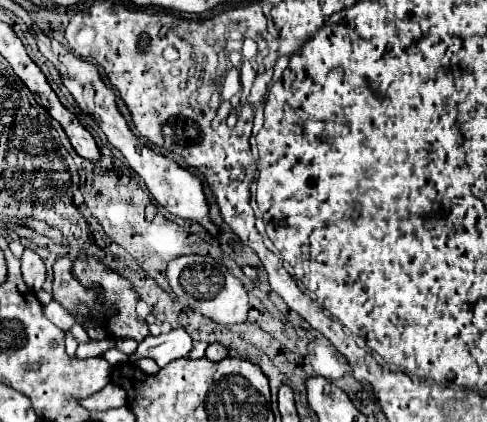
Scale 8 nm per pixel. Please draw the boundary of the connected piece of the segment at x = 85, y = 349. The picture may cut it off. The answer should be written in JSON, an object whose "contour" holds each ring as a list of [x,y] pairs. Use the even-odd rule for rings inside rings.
{"contour":[[[109,337],[100,341],[83,342],[78,345],[75,355],[81,359],[97,357],[113,347],[116,347],[116,340]]]}

